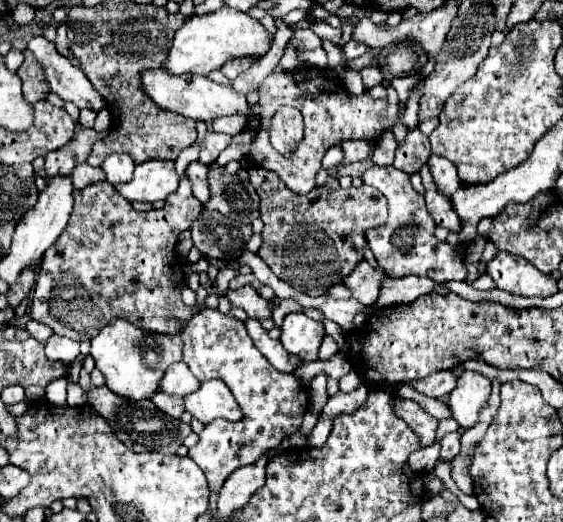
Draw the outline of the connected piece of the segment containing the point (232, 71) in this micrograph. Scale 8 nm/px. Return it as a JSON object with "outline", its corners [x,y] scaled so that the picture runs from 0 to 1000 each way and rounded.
{"outline":[[[435,109],[432,115],[430,111],[410,115],[394,126],[393,138],[403,148],[417,151],[426,140],[440,134],[451,119],[453,115],[448,109]]]}

